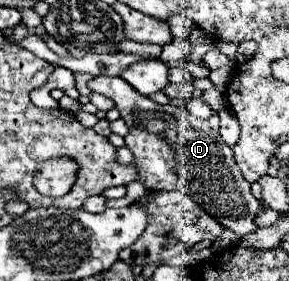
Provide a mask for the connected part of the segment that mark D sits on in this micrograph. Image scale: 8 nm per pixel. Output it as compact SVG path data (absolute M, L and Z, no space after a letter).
M98 75L88 81L88 89L110 97L130 127L130 133L124 137L124 141L134 153L134 165L140 171L140 181L144 181L148 189L178 189L188 193L188 197L192 197L208 215L216 217L220 225L234 231L238 237L258 229L254 219L260 211L260 201L250 193L250 183L244 181L244 175L234 161L232 149L216 131L210 129L208 121L192 117L188 109L178 109L170 103L154 103L150 97L130 89L122 77Z

